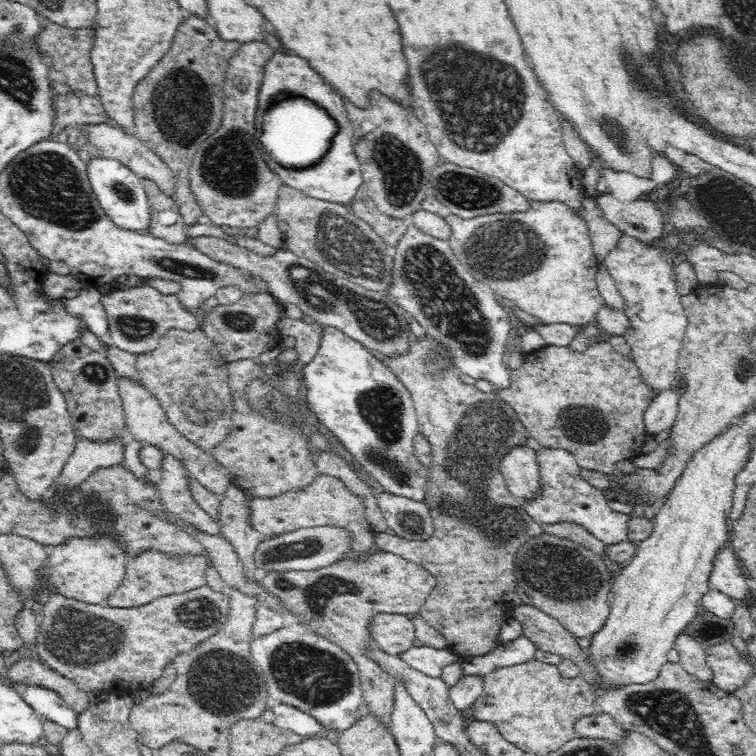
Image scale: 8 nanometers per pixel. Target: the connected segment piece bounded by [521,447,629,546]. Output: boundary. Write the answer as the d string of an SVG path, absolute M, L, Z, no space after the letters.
M542 447L537 450L537 463L540 494L530 500L522 499L521 506L538 525L576 524L606 546L629 541L629 515L612 510L608 505L610 496L584 480L582 467L574 455L564 449Z

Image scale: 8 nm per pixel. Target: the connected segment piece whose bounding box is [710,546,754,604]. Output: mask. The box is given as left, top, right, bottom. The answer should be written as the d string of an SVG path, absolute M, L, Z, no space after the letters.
M724 546L716 552L714 568L710 572L710 582L716 591L740 604L745 604L748 590L754 587L749 577L742 573L740 561L730 546Z

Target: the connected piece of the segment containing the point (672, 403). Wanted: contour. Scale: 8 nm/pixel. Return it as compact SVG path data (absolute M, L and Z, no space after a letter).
M669 389L660 391L644 412L643 421L648 435L655 436L674 426L678 414L678 404L681 394Z

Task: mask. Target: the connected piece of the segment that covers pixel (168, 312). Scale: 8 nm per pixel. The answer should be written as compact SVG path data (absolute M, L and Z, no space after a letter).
M149 285L112 290L101 295L101 303L109 322L106 340L115 347L135 355L152 352L158 348L161 336L170 330L191 332L198 326L197 317L184 307L178 295L166 296Z

